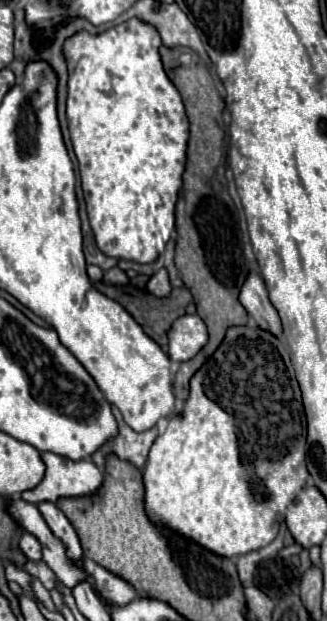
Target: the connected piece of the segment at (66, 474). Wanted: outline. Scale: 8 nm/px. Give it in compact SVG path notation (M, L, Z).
M45 451L41 453L41 461L45 463L45 475L41 483L21 493L23 501L33 505L41 501L57 501L59 497L91 495L103 481L101 471L91 459L71 461Z

